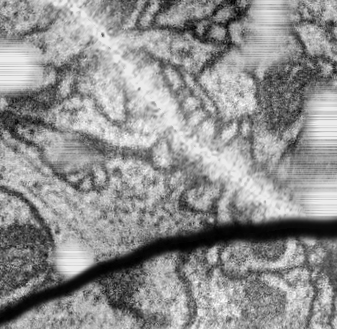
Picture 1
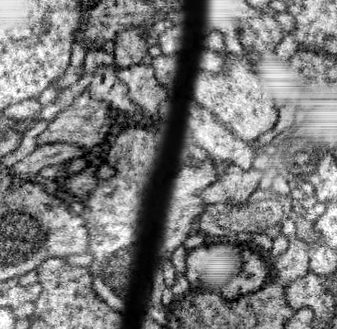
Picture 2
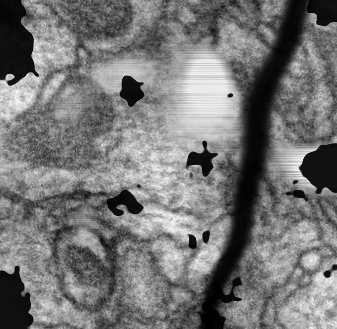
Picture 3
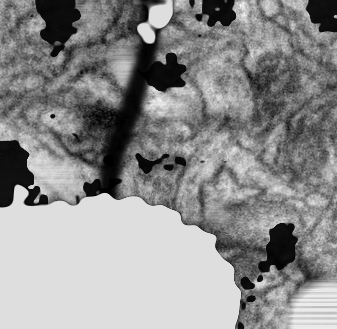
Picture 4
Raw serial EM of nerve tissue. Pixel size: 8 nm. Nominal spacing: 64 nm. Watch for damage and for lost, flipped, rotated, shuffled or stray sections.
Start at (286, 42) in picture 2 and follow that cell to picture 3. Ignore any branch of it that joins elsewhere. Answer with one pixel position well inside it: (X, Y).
(268, 318)

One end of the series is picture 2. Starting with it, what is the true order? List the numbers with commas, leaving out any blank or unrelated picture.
2, 3, 4, 1

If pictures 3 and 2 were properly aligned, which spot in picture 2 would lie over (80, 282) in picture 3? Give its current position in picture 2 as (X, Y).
(249, 273)

